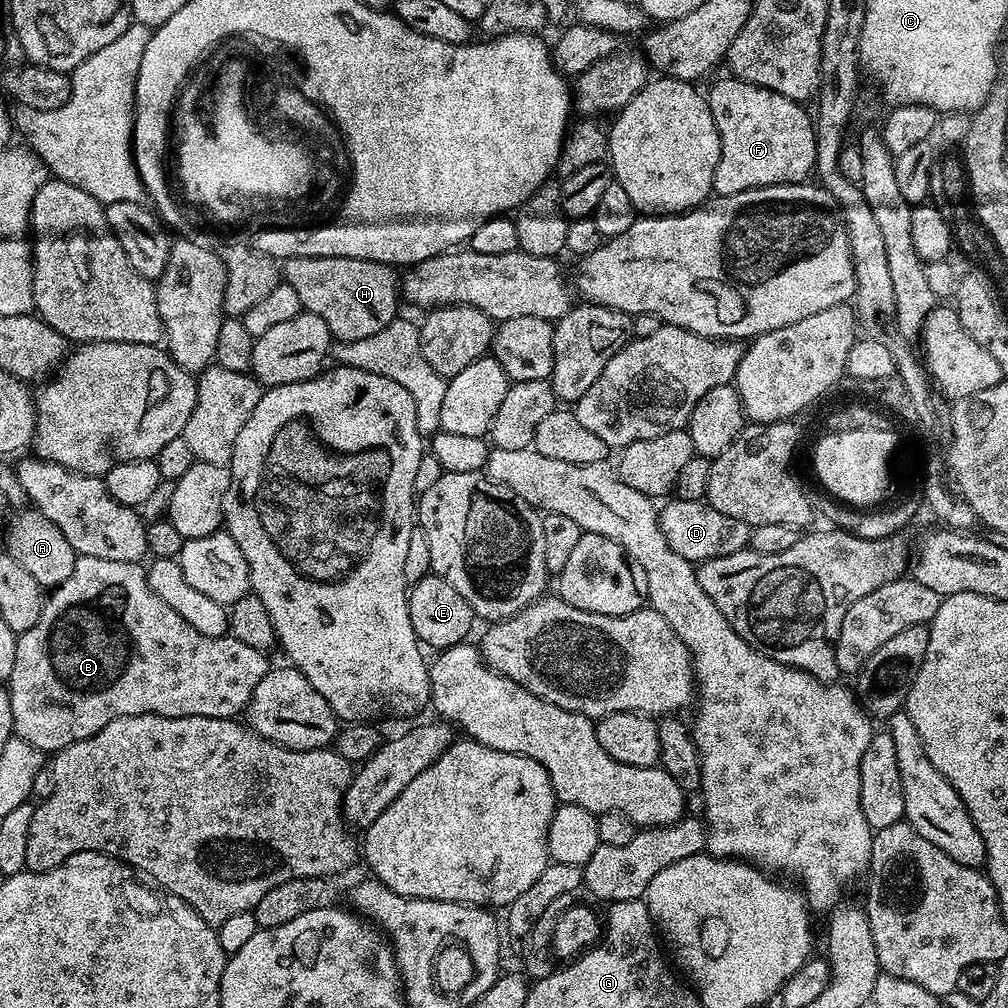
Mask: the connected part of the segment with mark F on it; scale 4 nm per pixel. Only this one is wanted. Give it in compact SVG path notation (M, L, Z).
M727 79L718 81L706 92L710 114L714 114L720 135L720 157L714 170L713 193L716 196L729 196L771 184L805 183L816 167L816 125L809 109L807 112L801 101L786 98L774 90L766 90L745 80Z

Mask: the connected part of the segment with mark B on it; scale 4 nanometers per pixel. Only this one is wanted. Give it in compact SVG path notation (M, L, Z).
M77 555L74 562L74 574L66 578L56 588L47 593L44 609L34 626L30 630L19 633L18 658L14 658L14 674L6 681L8 697L10 698L10 710L12 711L12 726L15 735L21 740L30 742L37 750L45 754L55 754L62 751L66 746L74 742L82 742L102 726L114 722L114 718L123 716L137 716L138 714L154 714L155 716L205 716L206 718L236 718L247 709L250 698L254 694L254 686L262 682L262 678L267 674L270 667L269 658L265 653L254 650L254 646L246 646L246 642L238 642L231 634L219 636L211 640L206 638L206 634L198 634L186 618L174 614L154 590L150 590L148 573L139 563L130 562L110 562L106 558L90 558L89 556Z

